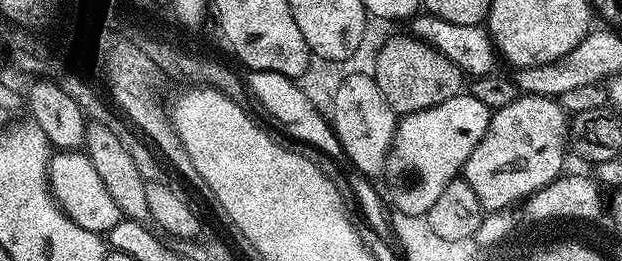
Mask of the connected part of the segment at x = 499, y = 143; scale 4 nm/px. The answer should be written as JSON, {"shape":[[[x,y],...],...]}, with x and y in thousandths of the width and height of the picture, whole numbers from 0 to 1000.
{"shape":[[[830,368],[825,395],[791,429],[789,467],[773,548],[760,563],[760,594],[754,594],[754,609],[744,628],[741,678],[765,732],[767,762],[778,805],[794,808],[826,789],[826,770],[839,774],[907,659],[912,525],[915,540],[915,448],[897,383],[883,372]]]}

